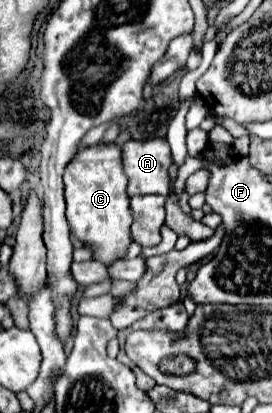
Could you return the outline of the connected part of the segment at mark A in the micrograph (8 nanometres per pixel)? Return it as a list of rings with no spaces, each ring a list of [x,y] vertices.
[[[162,138],[126,142],[122,146],[124,172],[128,176],[128,196],[168,194],[168,142]]]

